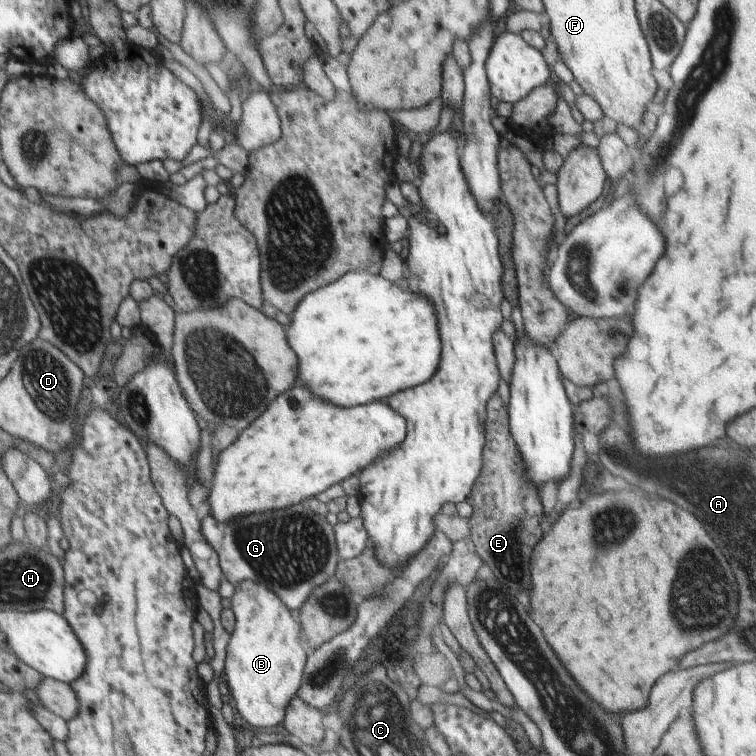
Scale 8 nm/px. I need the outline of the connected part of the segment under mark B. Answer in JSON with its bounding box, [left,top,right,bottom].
[221,580,305,729]

